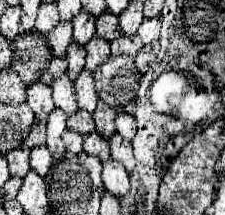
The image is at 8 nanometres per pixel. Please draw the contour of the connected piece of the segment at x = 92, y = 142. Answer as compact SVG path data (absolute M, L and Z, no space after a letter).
M97 132L85 134L85 138L83 138L83 150L89 152L91 156L97 156L101 162L111 160L111 154L109 154L109 142L105 142L101 136L97 136Z

